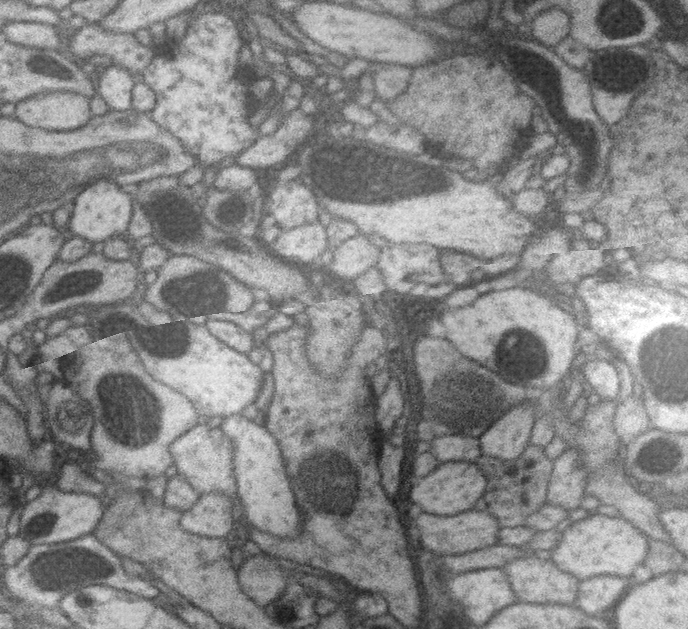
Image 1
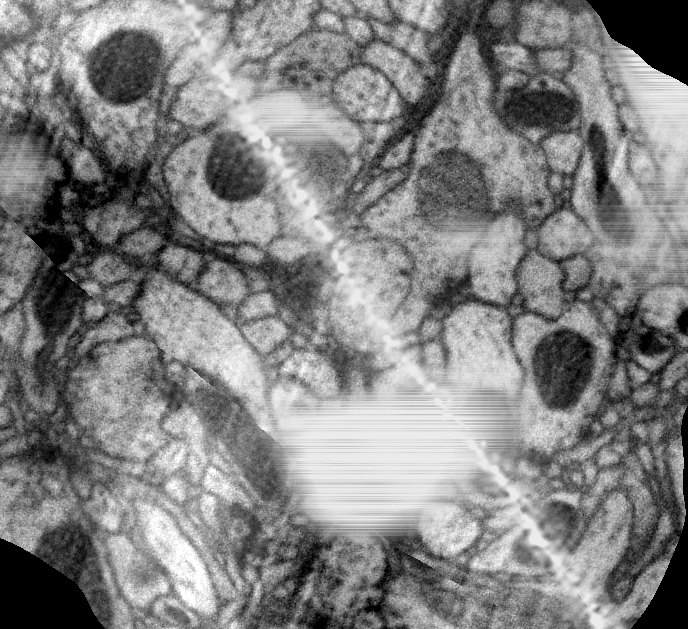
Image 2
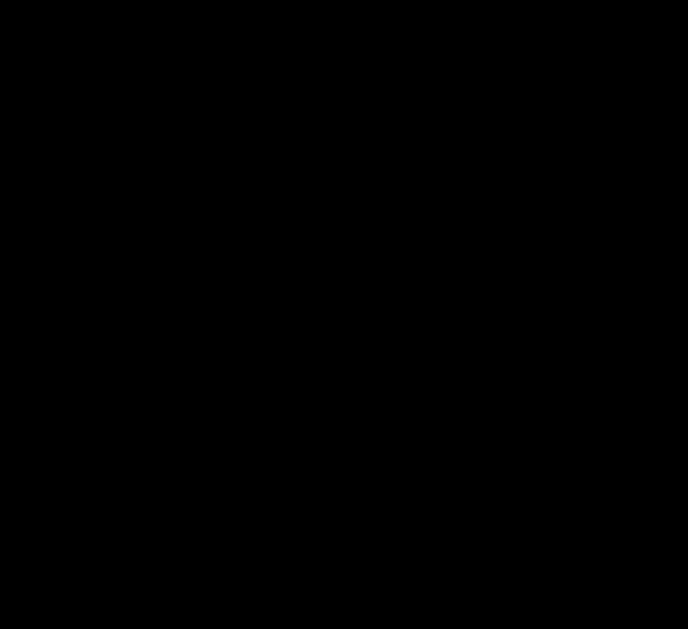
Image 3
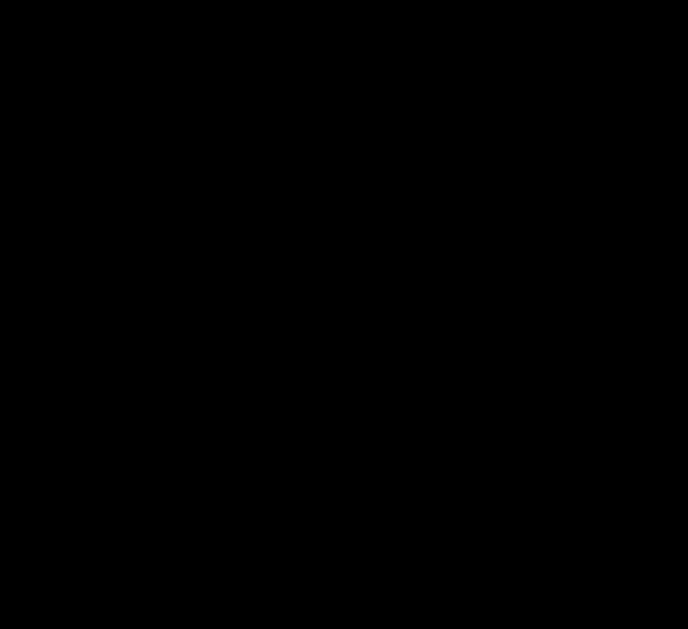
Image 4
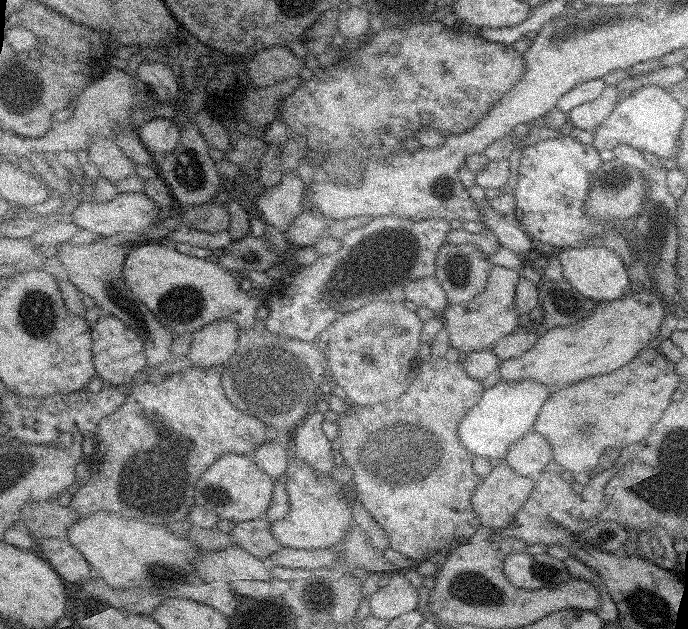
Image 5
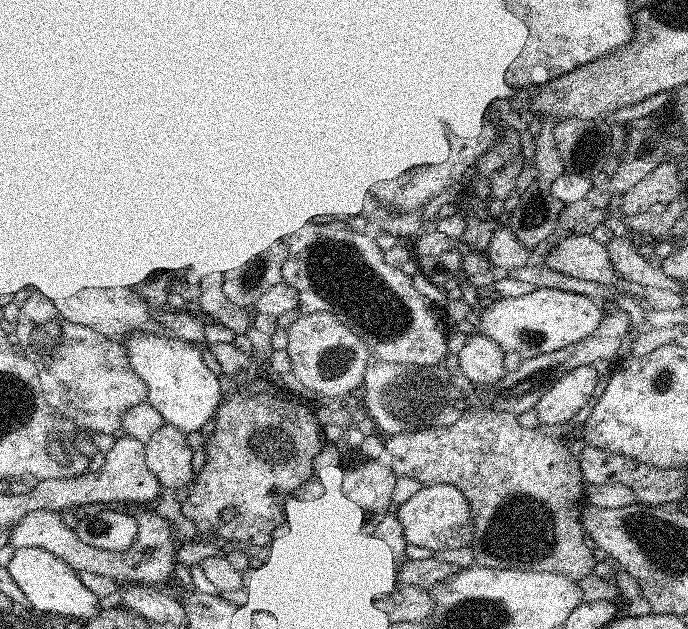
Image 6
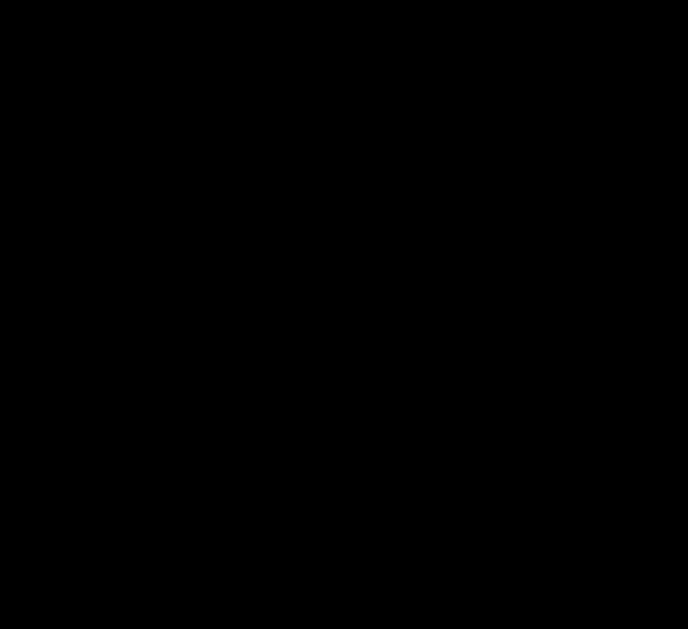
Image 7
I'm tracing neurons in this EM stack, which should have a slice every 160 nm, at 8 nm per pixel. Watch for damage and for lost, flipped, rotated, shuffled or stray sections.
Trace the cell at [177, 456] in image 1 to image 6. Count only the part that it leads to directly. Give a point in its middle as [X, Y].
[139, 421]

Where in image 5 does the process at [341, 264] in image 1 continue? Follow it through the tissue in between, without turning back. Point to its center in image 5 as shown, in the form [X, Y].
[305, 230]

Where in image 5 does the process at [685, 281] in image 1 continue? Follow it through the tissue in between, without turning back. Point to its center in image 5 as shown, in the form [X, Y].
[130, 213]

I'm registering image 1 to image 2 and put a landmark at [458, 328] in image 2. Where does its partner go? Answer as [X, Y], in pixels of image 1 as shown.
[235, 370]

